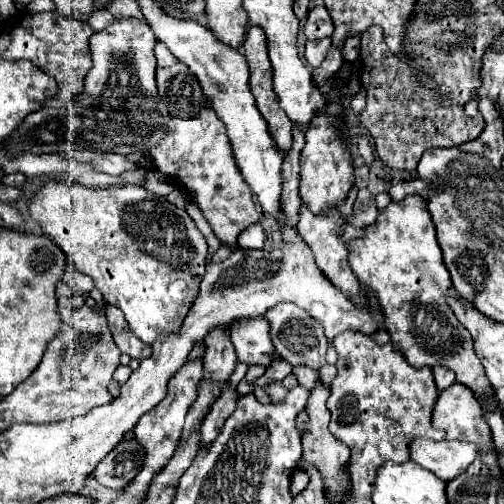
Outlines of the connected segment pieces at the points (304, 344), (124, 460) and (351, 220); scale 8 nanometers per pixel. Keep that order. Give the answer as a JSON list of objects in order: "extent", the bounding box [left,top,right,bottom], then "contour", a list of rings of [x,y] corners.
[{"extent":[265,302,327,370],"contour":[[[283,302],[267,310],[265,314],[269,326],[271,326],[271,340],[275,346],[275,352],[287,360],[291,366],[307,366],[319,370],[321,364],[325,362],[325,352],[327,352],[327,338],[323,334],[323,328],[319,322],[315,322],[305,310],[299,306],[293,306],[291,302]]]},{"extent":[93,440,145,490],"contour":[[[123,440],[99,466],[93,470],[93,478],[111,488],[111,490],[123,490],[143,468],[145,450],[139,446],[137,440]]]},{"extent":[345,188,379,228],"contour":[[[363,188],[363,190],[359,190],[357,200],[353,204],[353,214],[345,216],[345,222],[351,226],[357,226],[357,228],[363,228],[363,226],[373,224],[377,214],[379,214],[379,210],[375,206],[375,196],[367,188]]]}]

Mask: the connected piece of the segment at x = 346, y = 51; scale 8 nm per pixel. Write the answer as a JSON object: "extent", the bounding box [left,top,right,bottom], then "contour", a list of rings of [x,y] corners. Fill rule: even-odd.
{"extent":[343,36,361,62],"contour":[[[353,36],[349,38],[345,44],[343,44],[343,58],[349,60],[349,62],[355,62],[359,58],[359,42],[361,42],[361,36]]]}

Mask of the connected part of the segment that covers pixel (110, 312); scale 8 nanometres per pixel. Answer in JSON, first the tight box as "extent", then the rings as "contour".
{"extent":[105,302,151,360],"contour":[[[105,302],[105,310],[107,310],[107,326],[115,338],[115,344],[119,346],[121,354],[127,354],[131,358],[143,360],[147,356],[151,356],[151,346],[141,342],[127,326],[123,312],[117,306],[111,306]]]}

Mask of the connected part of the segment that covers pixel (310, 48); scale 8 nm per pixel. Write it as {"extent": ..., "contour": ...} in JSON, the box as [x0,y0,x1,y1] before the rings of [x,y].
{"extent":[305,38,331,68],"contour":[[[331,38],[309,40],[309,42],[305,44],[305,58],[307,58],[307,62],[309,62],[313,68],[317,68],[317,66],[325,60],[329,48],[331,48]]]}

